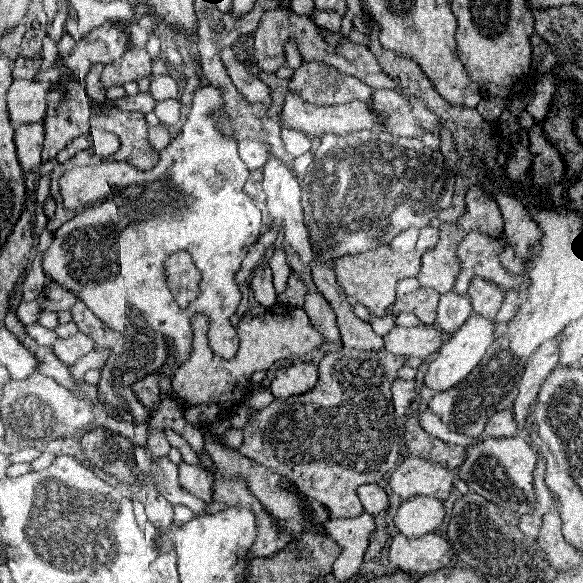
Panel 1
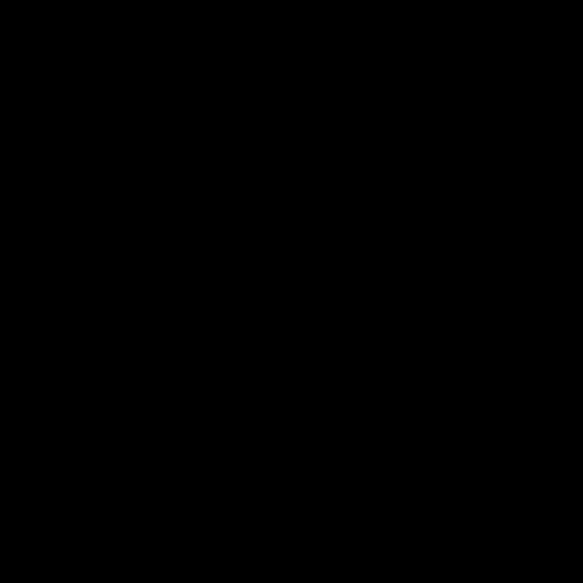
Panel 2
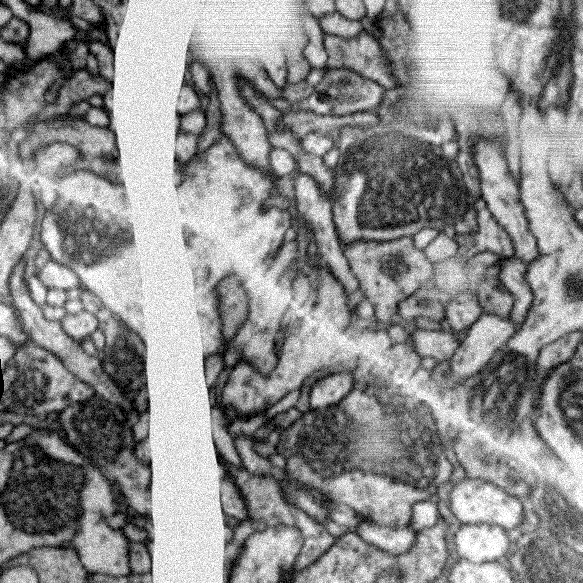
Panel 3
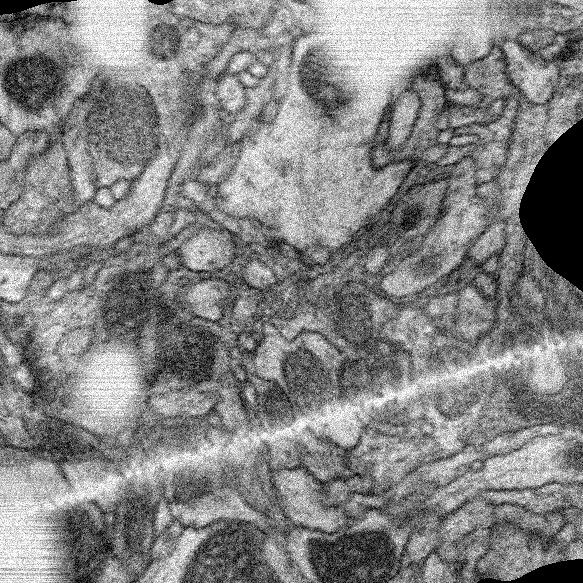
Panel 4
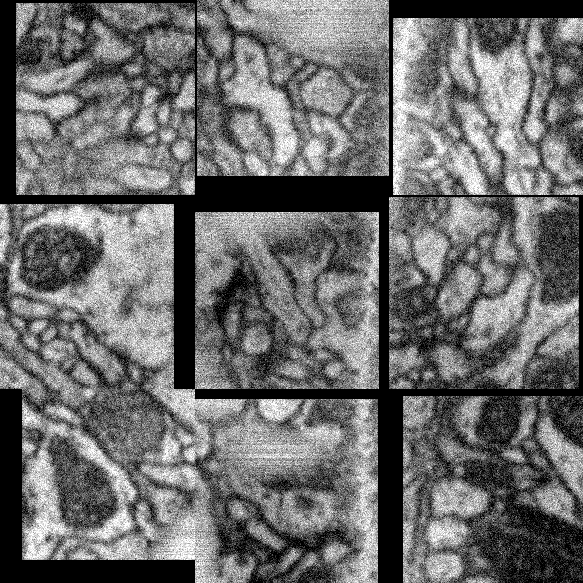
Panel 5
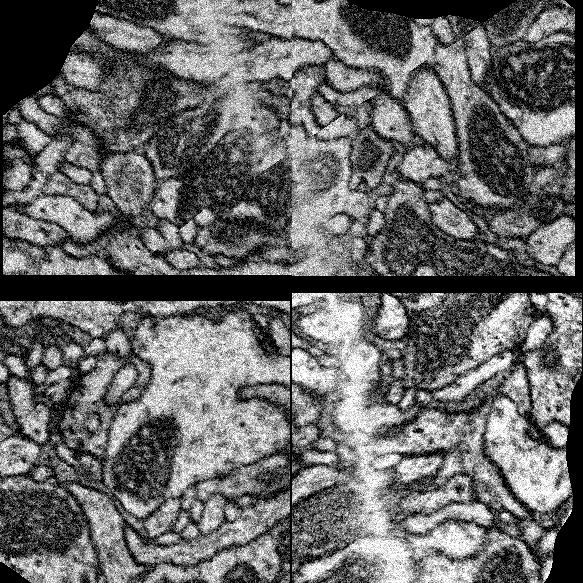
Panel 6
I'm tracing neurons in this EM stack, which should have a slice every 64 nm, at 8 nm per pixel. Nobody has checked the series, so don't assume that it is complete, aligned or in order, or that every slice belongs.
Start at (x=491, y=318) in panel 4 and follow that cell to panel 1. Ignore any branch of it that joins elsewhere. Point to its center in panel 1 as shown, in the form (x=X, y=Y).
(x=318, y=84)

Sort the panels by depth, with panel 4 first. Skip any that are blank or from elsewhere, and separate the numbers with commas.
4, 5, 6, 3, 1

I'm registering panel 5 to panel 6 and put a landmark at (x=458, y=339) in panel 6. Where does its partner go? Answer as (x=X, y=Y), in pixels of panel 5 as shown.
(x=290, y=482)

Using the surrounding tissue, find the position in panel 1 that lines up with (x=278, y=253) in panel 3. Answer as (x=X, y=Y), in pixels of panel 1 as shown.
(x=252, y=244)

